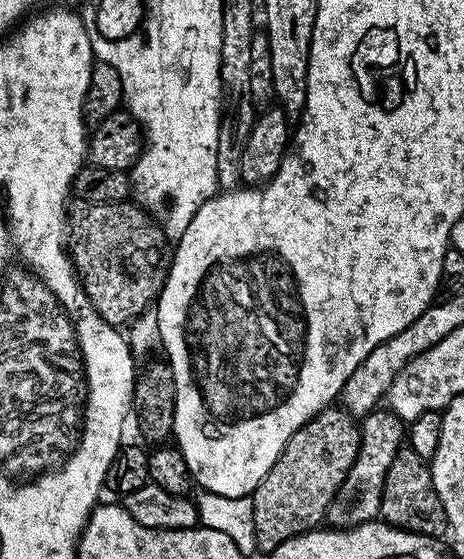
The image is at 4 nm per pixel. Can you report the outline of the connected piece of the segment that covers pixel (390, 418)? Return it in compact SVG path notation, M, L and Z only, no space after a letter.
M388 410L370 412L360 421L359 427L361 430L359 454L351 470L347 470L343 478L343 486L339 486L331 506L325 511L325 520L336 529L354 528L380 517L381 495L387 470L391 470L391 462L395 462L398 452L402 451L403 441L407 436L406 425L394 412Z

